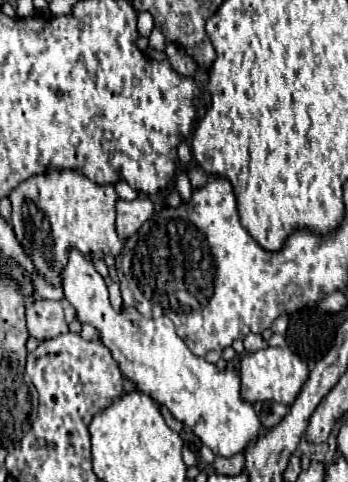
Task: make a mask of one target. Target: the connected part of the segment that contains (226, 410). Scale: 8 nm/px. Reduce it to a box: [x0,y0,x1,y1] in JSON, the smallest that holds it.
[60,247,264,457]

